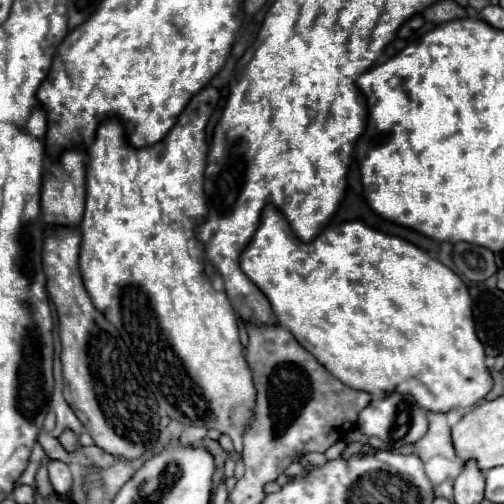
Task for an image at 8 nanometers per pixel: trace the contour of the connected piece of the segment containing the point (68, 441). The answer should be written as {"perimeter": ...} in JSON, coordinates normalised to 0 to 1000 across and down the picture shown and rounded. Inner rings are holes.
{"perimeter":[[[129,853],[129,857],[117,865],[117,877],[121,877],[121,885],[125,885],[133,897],[149,897],[149,893],[153,893],[153,865],[149,865],[141,853]]]}

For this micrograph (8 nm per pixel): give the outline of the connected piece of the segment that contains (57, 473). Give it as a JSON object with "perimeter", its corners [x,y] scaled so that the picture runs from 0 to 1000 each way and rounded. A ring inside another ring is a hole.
{"perimeter":[[[101,913],[97,917],[97,948],[101,948],[101,960],[109,972],[117,976],[133,976],[145,960],[141,952],[141,937],[137,937],[137,925],[125,921],[125,917],[113,917],[113,913]]]}

